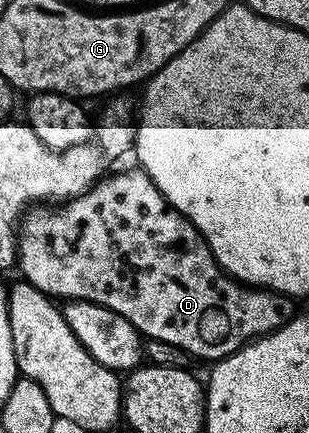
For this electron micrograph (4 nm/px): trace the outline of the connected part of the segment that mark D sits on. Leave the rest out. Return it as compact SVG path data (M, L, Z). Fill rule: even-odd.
M135 166L128 172L114 172L73 200L58 206L35 206L22 217L17 229L17 268L23 271L26 283L63 302L84 300L105 306L121 314L147 340L169 342L188 357L200 356L208 362L232 356L244 344L276 332L291 319L290 299L244 286L220 268L206 238L167 203L146 172Z

